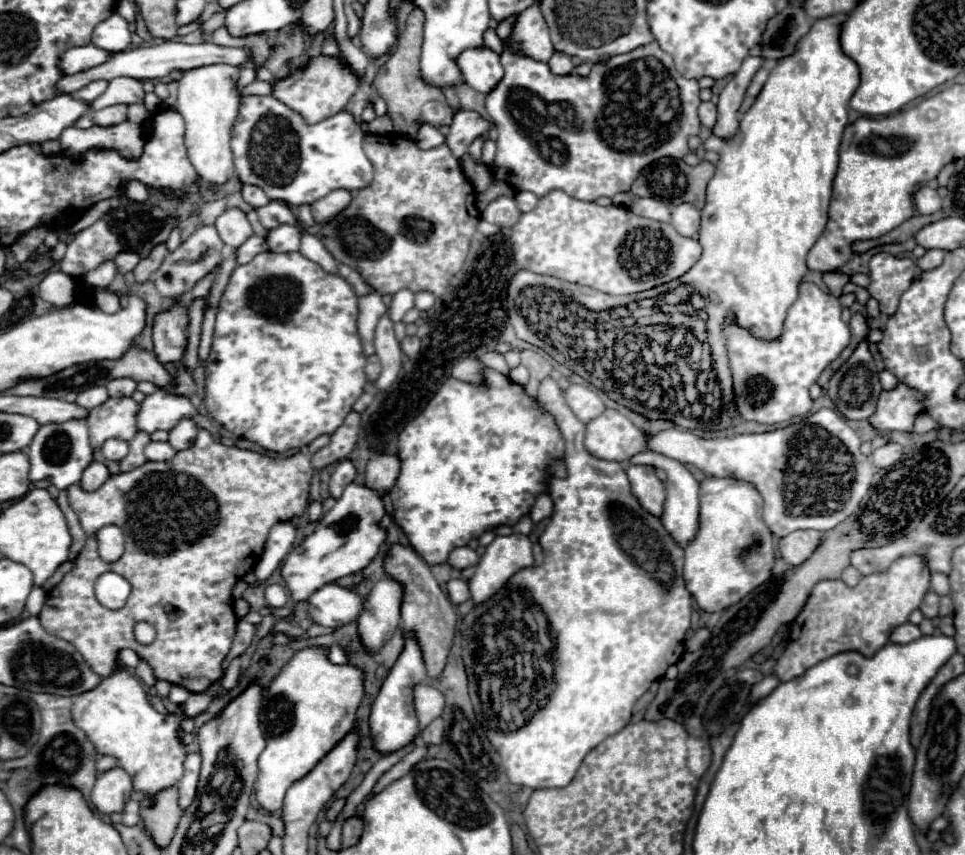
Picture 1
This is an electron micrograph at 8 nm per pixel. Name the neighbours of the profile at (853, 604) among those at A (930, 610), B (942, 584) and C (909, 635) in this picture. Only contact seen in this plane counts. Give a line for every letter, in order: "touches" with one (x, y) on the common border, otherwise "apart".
A: touches (923, 598)
B: touches (930, 580)
C: touches (894, 628)

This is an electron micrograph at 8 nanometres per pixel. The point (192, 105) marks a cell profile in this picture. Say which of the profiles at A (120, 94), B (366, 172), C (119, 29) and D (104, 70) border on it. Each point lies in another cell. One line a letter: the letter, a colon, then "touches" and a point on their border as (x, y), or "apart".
A: apart
B: touches (230, 138)
C: apart
D: touches (213, 64)

